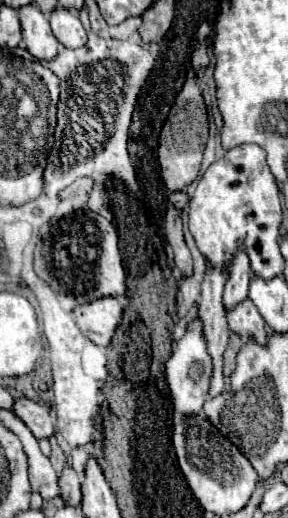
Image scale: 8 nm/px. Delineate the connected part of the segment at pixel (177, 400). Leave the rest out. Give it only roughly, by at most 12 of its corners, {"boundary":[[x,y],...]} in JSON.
{"boundary":[[194,317],[166,361],[174,407],[198,415],[212,357]]}

